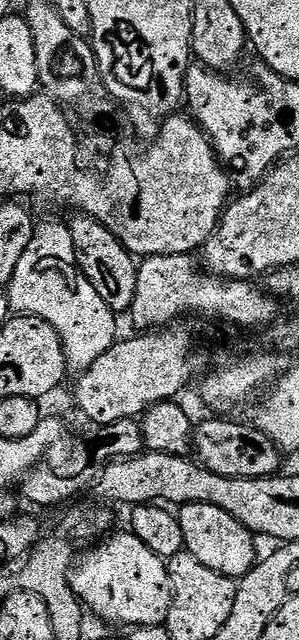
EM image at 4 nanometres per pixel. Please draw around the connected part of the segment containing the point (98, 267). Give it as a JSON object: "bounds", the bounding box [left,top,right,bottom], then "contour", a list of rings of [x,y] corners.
{"bounds":[67,213,138,313],"contour":[[[80,213],[72,216],[67,226],[71,233],[71,241],[75,245],[75,257],[83,277],[95,285],[95,293],[107,301],[107,305],[115,313],[128,312],[135,301],[135,281],[137,280],[138,260],[111,233],[111,229],[104,227],[95,217]]]}

